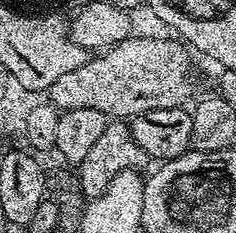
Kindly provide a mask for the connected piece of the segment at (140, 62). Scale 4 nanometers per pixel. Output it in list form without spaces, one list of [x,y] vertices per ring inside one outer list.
[[[132,37],[121,41],[115,47],[107,48],[105,53],[89,57],[80,67],[73,69],[73,73],[65,73],[58,81],[53,81],[49,88],[51,106],[58,107],[60,112],[95,109],[97,113],[105,113],[115,121],[127,121],[133,115],[149,113],[153,109],[184,106],[188,102],[186,99],[191,95],[191,59],[187,56],[188,48],[182,42],[171,39]]]

